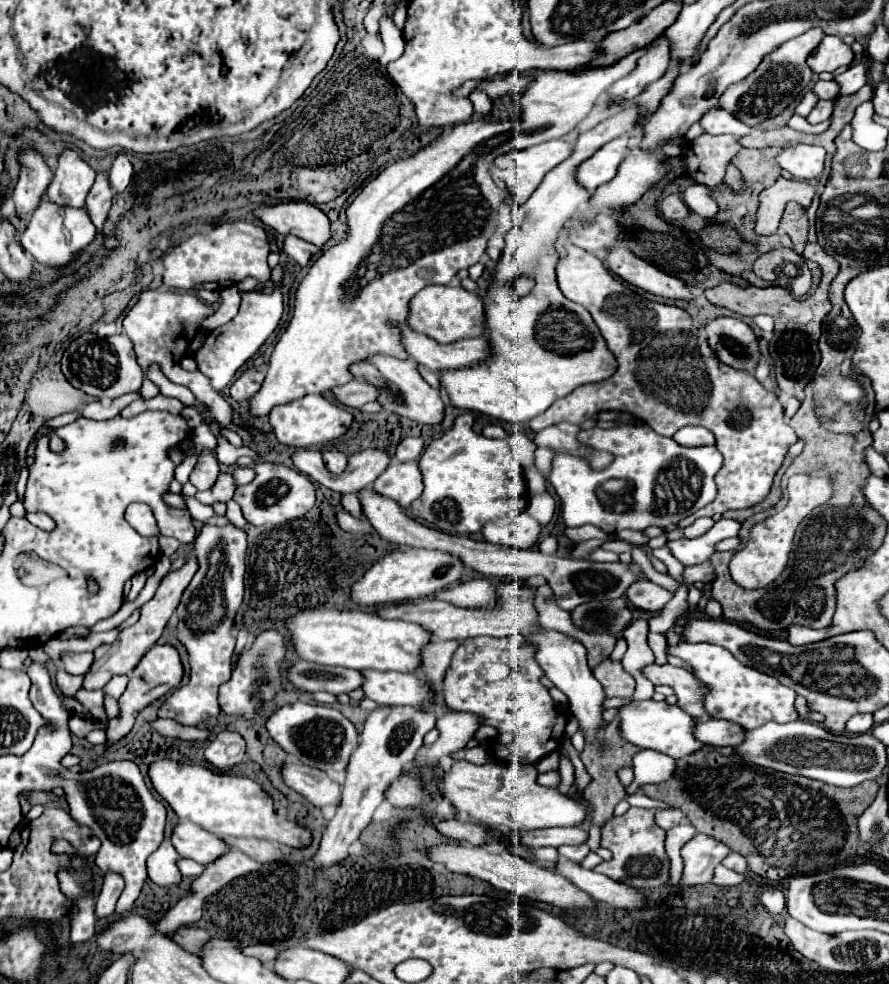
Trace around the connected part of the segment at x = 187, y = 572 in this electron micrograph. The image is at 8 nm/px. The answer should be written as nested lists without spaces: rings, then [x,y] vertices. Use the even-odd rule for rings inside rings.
[[[189,556],[179,570],[171,570],[171,572],[167,572],[163,576],[163,580],[161,580],[155,596],[139,608],[139,614],[141,614],[139,620],[133,626],[125,628],[113,644],[103,644],[103,646],[99,646],[93,652],[95,660],[93,660],[91,668],[89,668],[89,672],[85,674],[83,688],[87,688],[87,690],[101,690],[111,680],[111,676],[115,676],[115,674],[129,674],[137,666],[137,662],[141,660],[141,654],[145,654],[145,650],[149,650],[159,640],[159,636],[161,636],[161,632],[163,632],[169,616],[175,612],[175,608],[177,608],[177,604],[181,600],[183,588],[189,584],[189,580],[197,572],[197,568],[199,568],[197,558]]]

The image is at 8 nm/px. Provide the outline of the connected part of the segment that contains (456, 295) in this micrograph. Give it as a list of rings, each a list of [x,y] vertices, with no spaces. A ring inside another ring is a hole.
[[[429,286],[413,296],[409,326],[411,330],[425,334],[439,344],[451,344],[461,338],[475,338],[485,334],[485,308],[483,302],[463,286]]]

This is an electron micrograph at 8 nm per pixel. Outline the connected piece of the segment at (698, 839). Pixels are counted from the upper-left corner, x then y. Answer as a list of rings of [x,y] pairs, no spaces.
[[[695,834],[681,848],[683,874],[681,874],[679,886],[693,888],[693,886],[709,884],[711,878],[713,878],[713,868],[727,854],[729,854],[729,848],[725,844],[721,844],[719,840],[705,836],[705,834]]]

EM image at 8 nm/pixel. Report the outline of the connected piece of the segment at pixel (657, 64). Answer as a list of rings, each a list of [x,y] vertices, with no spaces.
[[[655,44],[653,48],[649,48],[645,56],[641,56],[641,62],[629,76],[617,80],[607,90],[605,98],[631,100],[639,96],[651,82],[659,80],[667,68],[669,68],[669,48],[665,48],[665,44]]]

